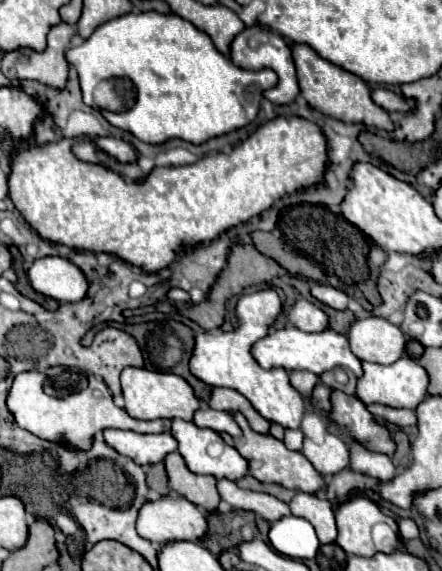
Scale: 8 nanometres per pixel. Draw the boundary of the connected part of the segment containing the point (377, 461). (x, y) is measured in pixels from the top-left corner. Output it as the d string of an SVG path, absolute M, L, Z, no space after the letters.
M356 441L350 443L350 469L376 477L380 481L390 481L396 475L396 467L388 455L372 453Z

